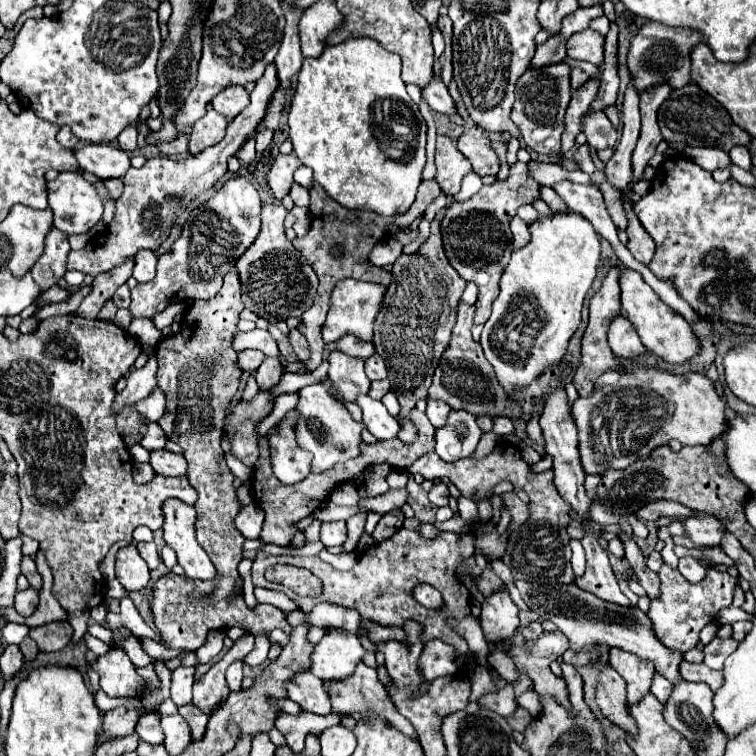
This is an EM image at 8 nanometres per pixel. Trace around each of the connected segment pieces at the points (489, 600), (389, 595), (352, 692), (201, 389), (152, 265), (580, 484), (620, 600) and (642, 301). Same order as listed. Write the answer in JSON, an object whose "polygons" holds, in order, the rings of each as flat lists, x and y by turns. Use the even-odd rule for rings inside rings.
{"polygons":[[[494,593,486,597,482,603,482,630,488,643,496,643,500,639,508,639,514,635,518,621,518,607,510,599,508,593]],[[398,529,390,539,374,543,370,549,362,553,354,569,350,571,338,571,332,565,324,563,318,555,312,557,272,557,266,553,258,553,258,557,252,563,252,583,256,587,264,589,276,589,284,591,294,603,298,603,302,613,310,613,316,603,334,603,342,607,356,609,360,617,370,619,378,625,384,627,404,627,408,619,414,619,416,623,422,625,422,639,424,643,430,639,440,639,448,645,454,647,458,655,470,655,470,649,462,637,458,637,448,625,444,623,446,617,464,617,470,613,470,593,468,589,456,579,456,567,458,561,464,557,472,557,474,553,474,535,472,533,454,533,454,531,440,531,434,539,424,539,418,531,410,529],[276,563,286,563,286,565,296,565,312,571,316,577,322,579,324,583,324,593,316,599,312,597,298,597,296,593,290,593,286,587,278,583,270,583,264,579,264,571,270,565],[418,583,428,583,436,587,442,593,442,609,426,609,420,603,416,603,412,589]],[[360,663,354,671,354,675,350,675,346,681,334,681,328,685,328,693,330,693,330,701,332,701,332,709,334,711,342,711,342,713,368,713,368,715,376,715,378,719,386,721,388,725,392,725,394,729,418,739,418,735,414,733,414,727,410,725,410,721,406,721,406,717,402,717,398,713,398,709,394,707,394,703,390,701,390,695,386,693,386,687,378,681,376,669]],[[232,269,226,277,224,277,224,285,220,289,220,293,214,299,208,301,194,301,188,309,186,315,182,319,182,329,178,335,170,335,166,339,160,341,160,345,156,347,156,357,158,357,158,373,156,373,156,381,158,385,166,391,166,413,158,419,158,425,164,429,166,437,174,443,178,443,180,447,184,447,184,459,188,463,188,479,190,485,198,491,198,501,196,501,196,511,198,511,198,519,196,519,196,539,202,545,202,549,208,553,210,561,216,567,216,577,212,581,194,581,188,577,178,577,178,575,166,575,162,579,156,581,154,589,152,589,152,613,154,613,154,621,156,627,160,629,162,637,168,641,168,647,174,649,190,649,196,651,206,635,210,631,228,631,230,627,242,627,248,633,256,635,260,631,272,631,276,627,284,629,286,633,292,631,292,627,286,621,286,615,272,607,272,605,258,605,256,609,248,609,244,603,244,597,238,597,234,601,228,601,226,597,234,593,234,583,238,579,238,563,242,559,242,543,246,541,238,529,234,527,234,517,240,511,238,499,236,499,236,489,232,485,234,475,230,473,226,459,224,459,224,451,220,447,220,439,222,439,222,427,224,427,224,419,226,419,226,409,234,397,234,393,238,391,240,385,240,369,236,367,236,351,230,347,232,345,232,337,236,333,236,323,238,323,238,315,244,309,242,297,240,297,240,281,238,281,238,273,236,269]],[[138,251,134,257,134,279,146,283,154,275,156,275,156,255,152,251]],[[556,389,554,393,548,395,546,399,546,407,540,415,540,425,544,431,544,439,546,439,546,453,552,455,554,459,554,487,558,489,560,497,572,507,572,511,576,515,580,515,582,519,586,519,586,509,590,509,590,501,584,489,584,479,586,473,582,473,582,463,578,457,578,429,570,417,570,407,566,401,566,391,564,389]],[[584,521,584,529,586,529,586,537,580,543,586,551,586,573,576,579,576,585,608,603,632,607,630,599,618,587,618,579,610,567,608,553,598,545,598,537,592,533,592,529,586,527,586,521]],[[624,269,620,277,620,289,622,289,622,311,630,319,630,323,640,335,640,341,646,345,650,353,658,355,666,363,676,363,676,365,686,363,698,355,700,341,694,335,692,325,682,315,678,315,668,305,664,305,660,297,652,291,652,287,642,279,640,273,632,269]]]}

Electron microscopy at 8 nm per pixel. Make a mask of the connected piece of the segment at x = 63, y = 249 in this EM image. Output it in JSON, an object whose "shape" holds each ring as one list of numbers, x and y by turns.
{"shape":[[52,227,46,235,46,245,42,251,42,257,32,267,32,277,40,285,42,291,56,285,56,281,66,273,66,257,70,253,68,235,60,229]]}

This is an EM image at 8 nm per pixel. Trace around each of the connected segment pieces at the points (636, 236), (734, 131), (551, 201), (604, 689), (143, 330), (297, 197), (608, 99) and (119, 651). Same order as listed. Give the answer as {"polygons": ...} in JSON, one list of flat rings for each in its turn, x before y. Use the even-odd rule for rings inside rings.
{"polygons":[[[628,197,628,201,624,201,624,203,626,203,626,205,624,205,624,211,628,213,628,219,630,219,630,225,628,225,628,245,626,245,626,247,630,249,630,253,634,255,636,261,648,265,650,259,652,259,652,255,654,255,654,249,656,249,654,239,650,239,648,233,642,229,638,217,636,217,634,211,632,211,632,201,630,201,630,197]],[[694,83,670,93,670,97,658,109,658,125,666,141,678,141,688,147,718,147,728,153,732,147,746,145,750,141,750,135,732,121,728,111]],[[543,186,540,189,541,199,547,203,553,212,566,212,568,207,561,197,551,187]],[[604,665,600,671,596,701,604,717,610,719,614,725,618,725,626,735,638,729,638,725,634,725,634,719,630,719,630,713,628,713,626,681,610,665]],[[134,319,128,327,128,333,142,345,156,347,158,341,162,339,162,333,154,327,152,319]],[[292,185,292,189,290,189,290,197,294,199,294,203,298,205,298,207,308,207,310,205,310,195,308,195,308,191,304,189,304,187,300,187,300,185]],[[612,23,610,31,606,35,604,43,604,63,602,63,602,81,596,99,592,101,590,109,606,109,616,103,616,93,618,93,618,61,616,61,616,47,618,47,618,25]],[[112,647,106,655,100,655,94,661,94,669,100,675,100,687,110,697,142,695,146,691,144,679,136,673,134,663,122,647]]]}

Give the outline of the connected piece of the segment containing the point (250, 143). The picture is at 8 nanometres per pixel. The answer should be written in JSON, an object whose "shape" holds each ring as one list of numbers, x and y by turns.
{"shape":[[256,131,248,137,248,141,244,143,244,147,238,151,238,159,240,161,252,161,254,159,254,137,256,137]]}

